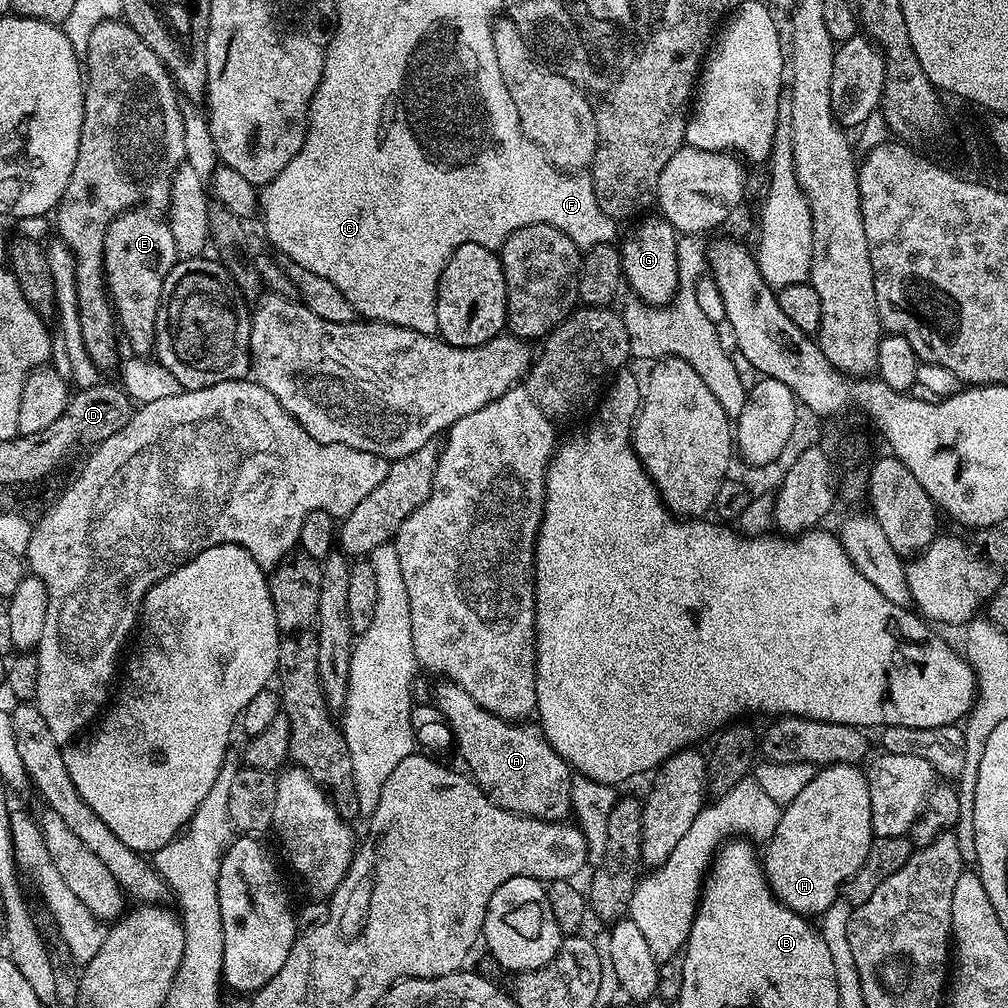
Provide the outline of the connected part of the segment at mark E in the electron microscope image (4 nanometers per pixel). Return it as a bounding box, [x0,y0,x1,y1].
[104,207,178,357]

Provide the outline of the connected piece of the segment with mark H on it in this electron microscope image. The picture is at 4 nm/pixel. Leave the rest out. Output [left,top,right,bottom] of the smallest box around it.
[762,764,873,918]

